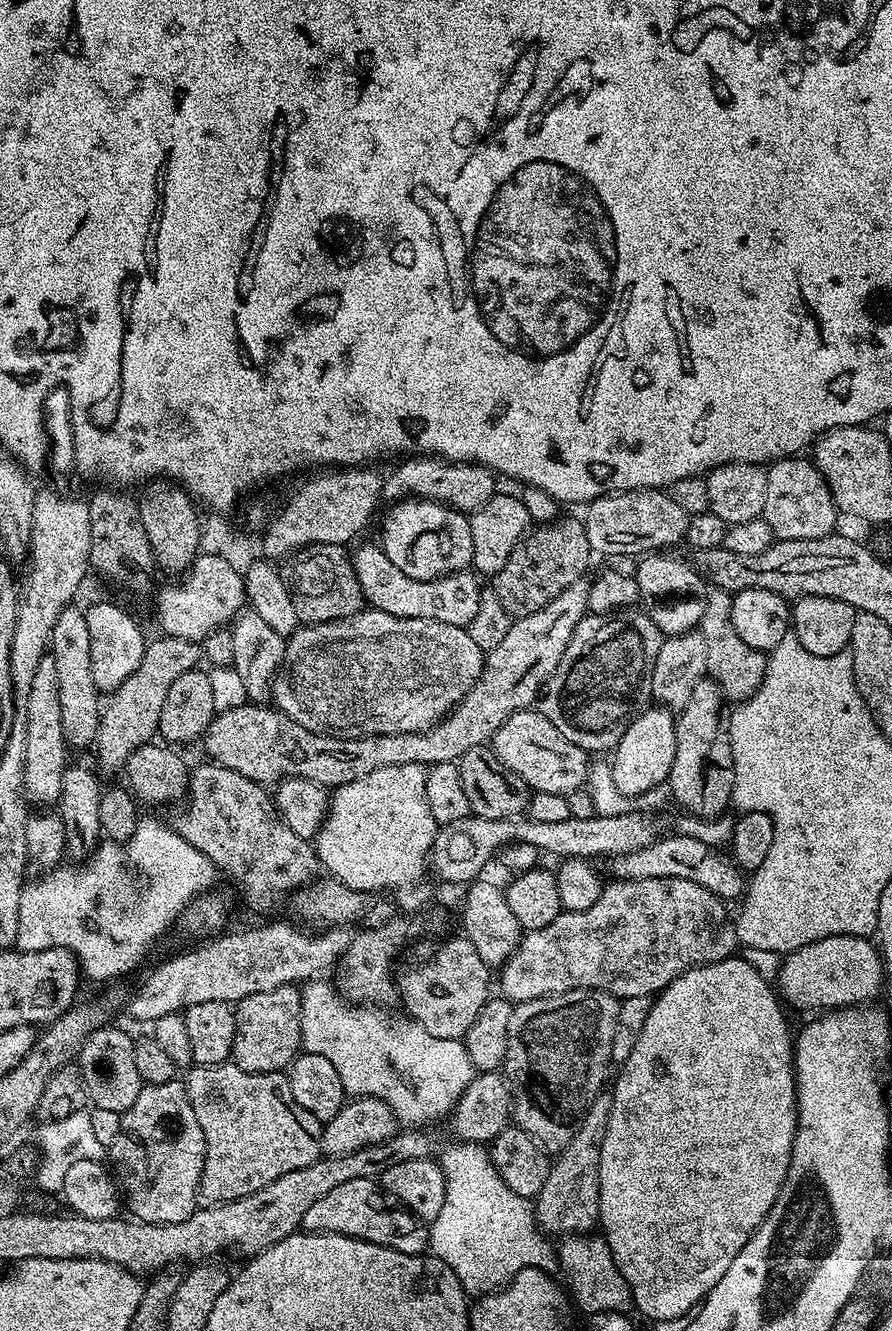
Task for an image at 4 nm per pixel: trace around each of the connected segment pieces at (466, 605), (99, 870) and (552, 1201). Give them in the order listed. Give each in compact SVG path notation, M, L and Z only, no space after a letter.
M373 544L362 545L350 557L358 582L361 583L364 599L375 611L394 614L398 618L437 620L459 628L471 623L478 612L482 589L481 581L471 571L455 572L437 580L415 580L402 574L402 570L398 570L398 566L394 566L394 562L386 558L383 547Z
M137 819L130 839L101 843L91 853L92 861L85 868L71 868L64 862L45 871L41 880L29 879L20 891L20 929L15 947L22 952L51 948L70 950L80 962L81 973L92 980L112 980L119 972L134 967L147 954L148 947L175 920L177 923L185 908L197 896L207 893L211 889L208 887L218 877L217 869L197 848L190 846L190 842L186 842L167 823L164 824Z
M605 1090L594 1098L586 1110L574 1138L551 1161L546 1186L534 1198L536 1222L540 1231L552 1238L569 1234L588 1234L597 1227L600 1218L600 1159L602 1138L606 1138L606 1122L610 1122L612 1093Z

